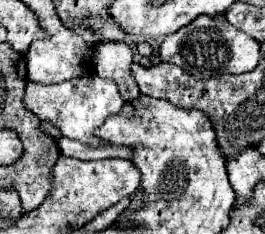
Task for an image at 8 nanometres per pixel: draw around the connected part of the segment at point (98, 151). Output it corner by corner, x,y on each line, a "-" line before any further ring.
61,137
57,142
62,155
83,161
107,158
129,159
132,154
132,148
128,148
127,146
107,145
99,148
91,148
67,137

